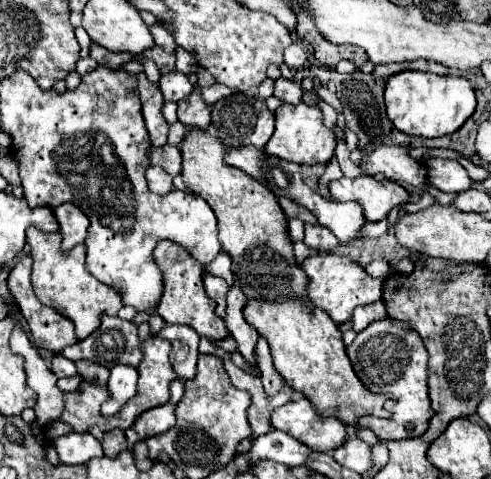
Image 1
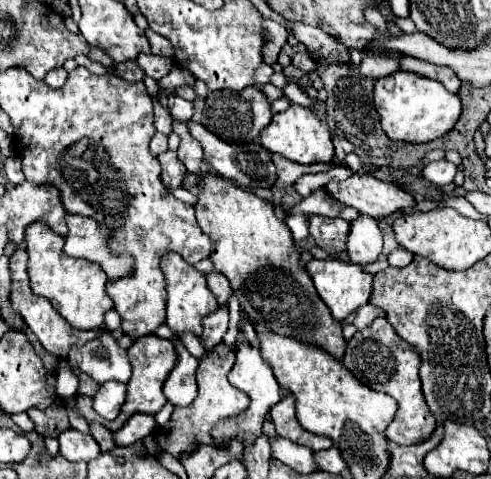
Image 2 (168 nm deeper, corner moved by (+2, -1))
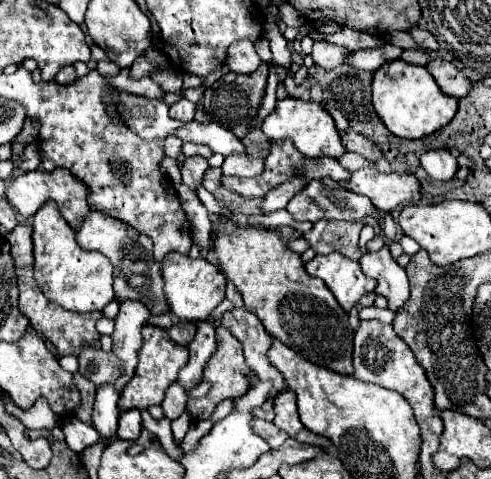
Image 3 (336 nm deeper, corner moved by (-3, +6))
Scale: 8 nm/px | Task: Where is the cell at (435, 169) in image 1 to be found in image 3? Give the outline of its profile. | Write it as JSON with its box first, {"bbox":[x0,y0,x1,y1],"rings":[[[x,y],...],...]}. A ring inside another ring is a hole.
{"bbox":[420,150,458,180],"rings":[[[428,150],[422,154],[420,164],[432,180],[452,180],[458,170],[458,162],[448,150]]]}

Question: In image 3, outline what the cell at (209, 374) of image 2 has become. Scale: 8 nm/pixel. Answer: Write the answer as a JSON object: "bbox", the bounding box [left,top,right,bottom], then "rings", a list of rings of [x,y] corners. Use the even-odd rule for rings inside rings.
{"bbox":[188,324,256,420],"rings":[[[218,324],[216,328],[216,352],[210,356],[210,360],[206,362],[204,366],[204,378],[208,378],[210,382],[210,392],[204,396],[204,398],[198,398],[198,400],[190,400],[188,402],[188,410],[192,414],[192,420],[206,420],[212,416],[214,408],[226,400],[226,398],[240,398],[244,396],[248,390],[250,390],[250,380],[248,376],[256,376],[244,362],[244,352],[242,352],[242,344],[230,334],[226,332],[226,328],[222,324]]]}

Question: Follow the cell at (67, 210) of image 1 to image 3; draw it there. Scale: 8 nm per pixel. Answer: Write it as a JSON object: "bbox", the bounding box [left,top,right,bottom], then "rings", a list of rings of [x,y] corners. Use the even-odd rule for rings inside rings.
{"bbox":[76,212,172,316],"rings":[[[90,212],[76,232],[76,240],[86,250],[98,250],[102,252],[114,266],[114,292],[116,298],[122,300],[136,300],[142,302],[152,316],[160,314],[172,314],[170,304],[164,294],[164,280],[158,272],[158,262],[152,256],[152,240],[128,224],[114,220],[102,212]]]}

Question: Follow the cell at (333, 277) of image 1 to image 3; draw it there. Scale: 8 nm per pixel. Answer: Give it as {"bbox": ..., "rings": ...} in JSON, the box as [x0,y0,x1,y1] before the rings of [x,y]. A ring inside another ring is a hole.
{"bbox":[304,252,374,312],"rings":[[[332,252],[326,256],[314,256],[304,264],[310,276],[318,276],[336,296],[338,304],[350,312],[350,308],[366,294],[374,290],[374,280],[366,278],[360,264],[346,260],[346,256]]]}

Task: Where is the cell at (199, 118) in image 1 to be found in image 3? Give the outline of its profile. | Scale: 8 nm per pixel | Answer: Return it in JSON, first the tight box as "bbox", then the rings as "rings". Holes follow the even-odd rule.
{"bbox":[182,156,208,192],"rings":[[[190,156],[186,158],[186,162],[182,164],[182,182],[196,192],[196,186],[202,182],[202,176],[208,168],[208,162],[202,156]]]}

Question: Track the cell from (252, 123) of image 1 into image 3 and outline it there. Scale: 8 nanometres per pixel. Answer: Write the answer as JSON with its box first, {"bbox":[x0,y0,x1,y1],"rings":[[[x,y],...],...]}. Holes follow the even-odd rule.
{"bbox":[202,62,268,138],"rings":[[[262,62],[256,72],[252,74],[236,74],[236,72],[226,72],[214,86],[206,88],[204,98],[202,98],[202,108],[208,116],[208,120],[218,122],[222,128],[230,130],[236,138],[244,138],[250,132],[250,120],[256,116],[258,106],[264,96],[266,88],[266,78],[268,78],[268,64]]]}

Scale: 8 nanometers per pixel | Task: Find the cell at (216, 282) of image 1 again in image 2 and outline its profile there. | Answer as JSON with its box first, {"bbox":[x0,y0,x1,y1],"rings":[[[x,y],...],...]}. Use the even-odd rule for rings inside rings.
{"bbox":[201,305,229,351],"rings":[[[219,305],[217,311],[209,313],[205,317],[205,335],[201,335],[207,351],[211,351],[215,345],[223,343],[223,335],[229,327],[229,315],[227,315],[227,305]]]}

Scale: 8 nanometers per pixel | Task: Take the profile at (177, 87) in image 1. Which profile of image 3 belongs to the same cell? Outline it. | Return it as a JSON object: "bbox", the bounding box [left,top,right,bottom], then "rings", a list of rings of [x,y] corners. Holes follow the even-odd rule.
{"bbox":[170,98,196,122],"rings":[[[182,98],[174,106],[170,106],[170,116],[180,122],[190,122],[194,118],[194,110],[196,110],[196,106],[192,102],[188,102],[186,98]]]}

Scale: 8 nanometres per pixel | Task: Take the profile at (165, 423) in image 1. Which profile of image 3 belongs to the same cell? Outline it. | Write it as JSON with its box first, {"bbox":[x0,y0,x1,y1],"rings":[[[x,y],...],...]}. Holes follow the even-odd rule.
{"bbox":[118,410,140,440],"rings":[[[124,410],[118,418],[118,436],[120,440],[136,440],[140,436],[140,410]]]}

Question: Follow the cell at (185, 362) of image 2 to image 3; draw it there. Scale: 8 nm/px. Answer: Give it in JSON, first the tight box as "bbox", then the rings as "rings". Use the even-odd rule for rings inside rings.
{"bbox":[160,384,188,422],"rings":[[[170,384],[170,388],[166,390],[166,396],[164,396],[164,402],[160,404],[162,410],[164,410],[164,416],[172,422],[176,420],[184,408],[186,408],[186,400],[188,400],[188,392],[180,386],[180,384]]]}

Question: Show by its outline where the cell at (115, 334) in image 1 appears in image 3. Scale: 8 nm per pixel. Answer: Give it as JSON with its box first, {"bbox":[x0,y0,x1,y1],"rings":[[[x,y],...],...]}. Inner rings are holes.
{"bbox":[78,346,122,386],"rings":[[[84,346],[78,360],[78,372],[84,378],[92,380],[96,386],[112,384],[122,374],[122,362],[112,352],[102,352],[94,350],[92,346]]]}

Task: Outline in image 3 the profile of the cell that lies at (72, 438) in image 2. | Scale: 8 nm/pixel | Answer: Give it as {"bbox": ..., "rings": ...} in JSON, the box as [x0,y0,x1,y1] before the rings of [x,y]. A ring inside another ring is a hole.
{"bbox":[62,416,98,454],"rings":[[[74,416],[64,420],[62,430],[66,434],[66,444],[76,454],[80,454],[84,448],[88,448],[88,446],[98,442],[98,432],[90,424],[84,424],[78,418],[74,418]]]}

